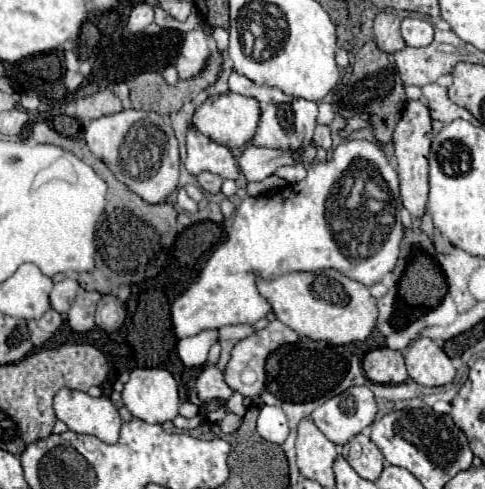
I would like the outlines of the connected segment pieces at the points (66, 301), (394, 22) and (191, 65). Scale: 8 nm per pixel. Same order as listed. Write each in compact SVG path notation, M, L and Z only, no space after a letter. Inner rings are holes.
M65 278L65 280L57 282L55 288L53 288L53 292L49 294L51 308L57 310L57 312L67 312L69 306L71 306L71 302L77 296L77 290L79 290L79 284L73 278Z
M391 12L377 14L373 34L375 34L375 42L377 42L379 50L393 54L393 52L399 52L405 48L405 40L401 36L399 26L401 26L401 20L395 14L391 14Z
M201 28L187 32L183 38L181 54L175 62L179 78L187 80L187 78L197 76L201 72L201 68L205 66L207 58L209 58L209 46L207 46L205 32Z

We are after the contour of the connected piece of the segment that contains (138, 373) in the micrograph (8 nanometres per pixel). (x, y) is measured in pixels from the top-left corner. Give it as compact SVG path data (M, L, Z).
M137 368L125 384L123 404L133 418L147 424L173 420L179 410L177 382L163 368Z

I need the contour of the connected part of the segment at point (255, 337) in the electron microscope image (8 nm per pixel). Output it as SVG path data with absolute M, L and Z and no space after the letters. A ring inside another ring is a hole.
M271 320L263 330L251 334L249 338L243 338L235 344L235 348L231 352L231 360L229 360L227 370L225 370L225 382L235 392L243 394L245 398L257 398L265 390L265 362L267 362L267 356L271 352L275 352L275 348L279 348L283 344L291 344L295 340L299 340L299 334L295 330L291 330L289 326L285 326L279 320Z

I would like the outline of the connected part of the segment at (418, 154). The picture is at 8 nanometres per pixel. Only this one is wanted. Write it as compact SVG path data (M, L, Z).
M409 100L401 120L395 126L395 134L393 134L393 146L395 146L395 156L397 156L397 172L399 172L399 182L401 182L401 200L405 204L405 208L409 210L411 218L417 220L423 216L425 206L427 206L427 156L429 156L429 148L431 148L431 138L433 138L433 130L431 130L431 112L427 112L427 104L423 104L423 100Z

